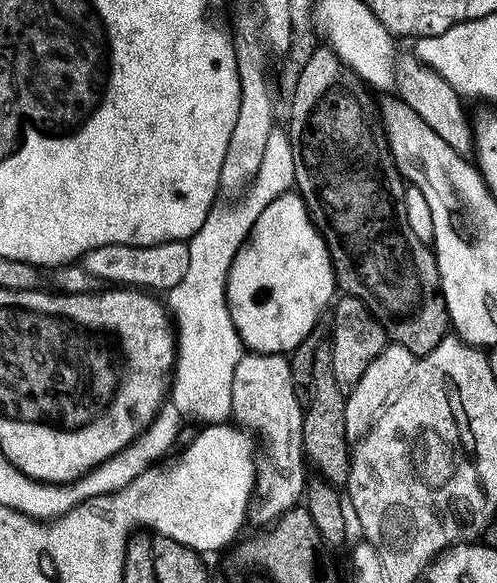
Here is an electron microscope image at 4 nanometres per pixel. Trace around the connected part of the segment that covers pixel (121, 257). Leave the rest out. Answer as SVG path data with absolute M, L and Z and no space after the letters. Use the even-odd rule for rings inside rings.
M166 241L156 245L102 245L89 251L81 258L81 266L91 277L97 277L103 283L116 283L123 287L138 287L143 291L168 291L177 287L184 278L189 266L189 245L187 241Z

